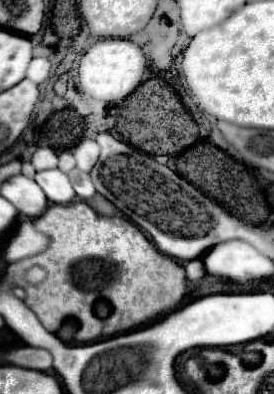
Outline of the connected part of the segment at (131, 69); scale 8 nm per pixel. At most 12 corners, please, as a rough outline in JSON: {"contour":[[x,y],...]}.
{"contour":[[101,39],[81,57],[79,91],[121,103],[147,59],[129,39]]}

